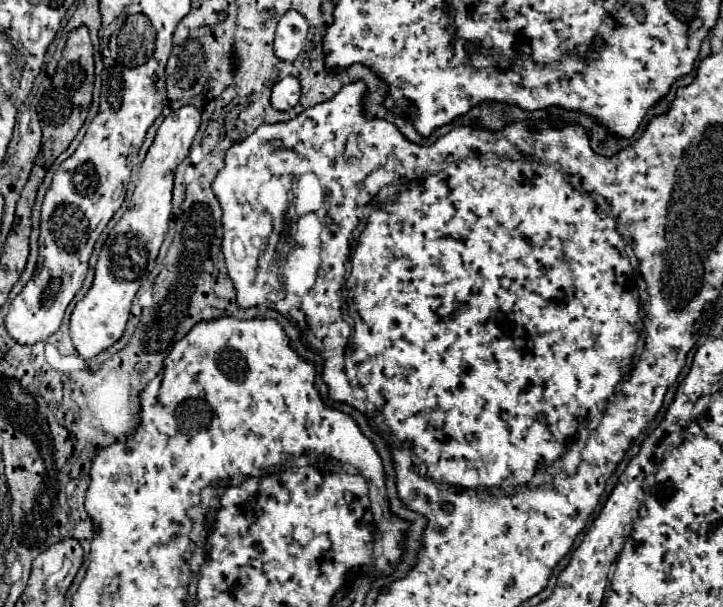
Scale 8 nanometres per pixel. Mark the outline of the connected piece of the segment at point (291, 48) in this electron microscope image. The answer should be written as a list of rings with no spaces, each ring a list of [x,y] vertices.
[[[287,10],[281,20],[277,22],[277,32],[275,32],[275,54],[281,60],[293,62],[299,52],[303,50],[305,38],[307,38],[307,20],[303,14],[297,10]]]

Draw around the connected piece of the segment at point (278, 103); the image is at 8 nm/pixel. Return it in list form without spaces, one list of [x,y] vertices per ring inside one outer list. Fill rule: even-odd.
[[[287,76],[283,80],[279,80],[275,86],[273,86],[273,92],[271,92],[271,106],[275,110],[291,110],[293,106],[297,106],[299,102],[299,96],[301,96],[301,86],[299,86],[299,80],[295,76]]]

